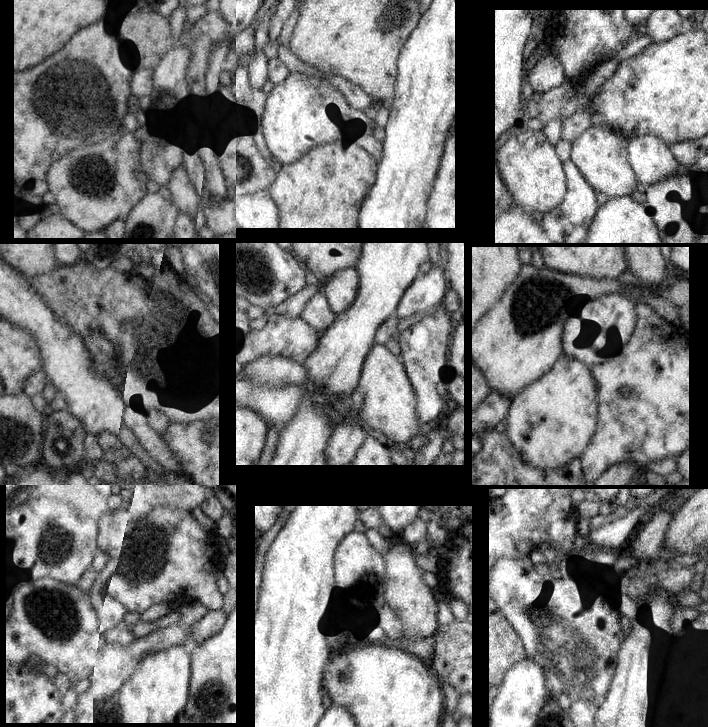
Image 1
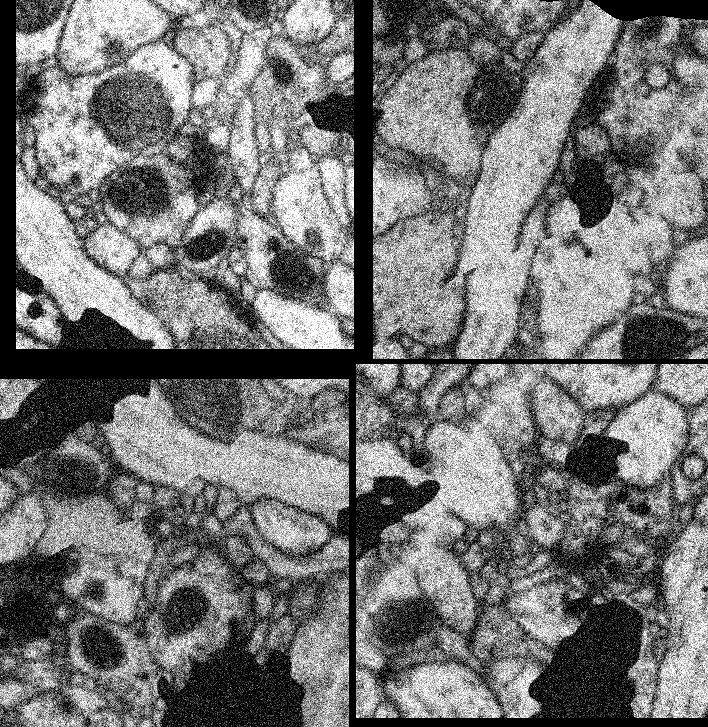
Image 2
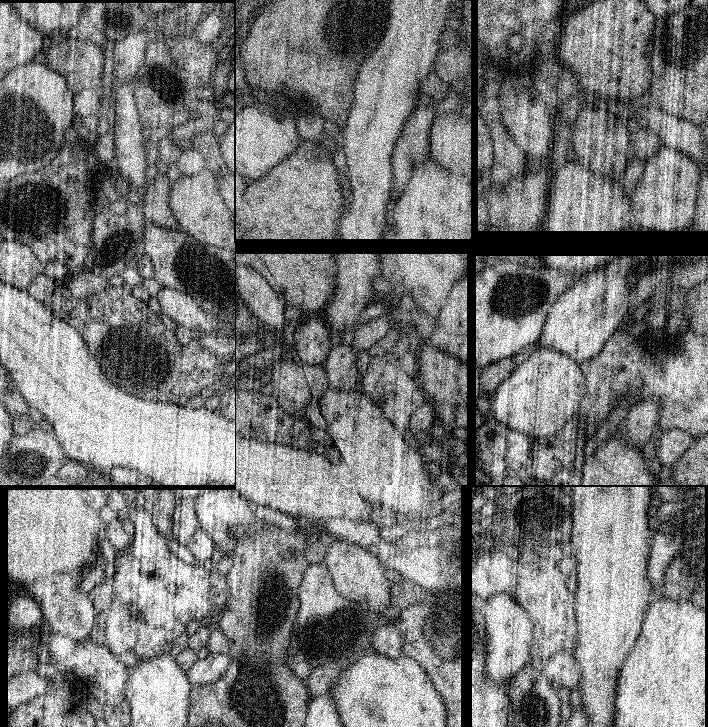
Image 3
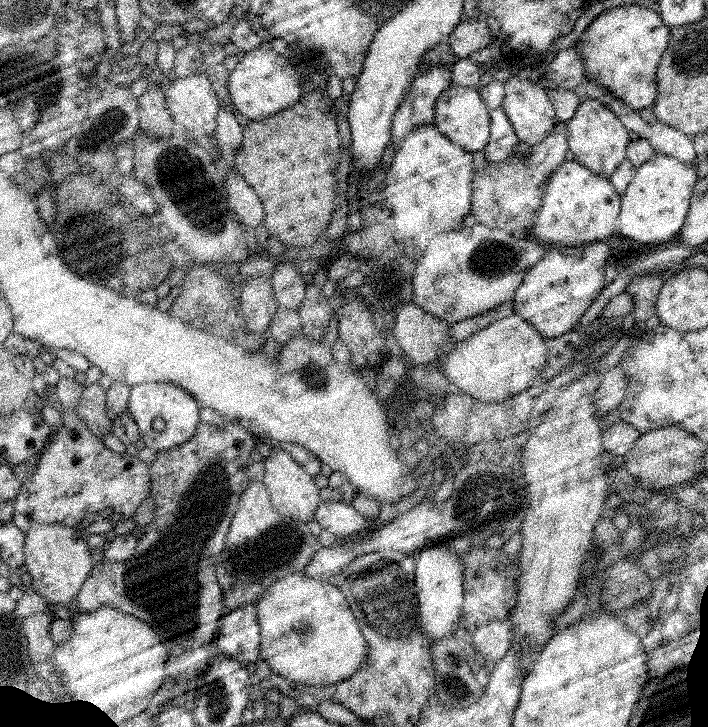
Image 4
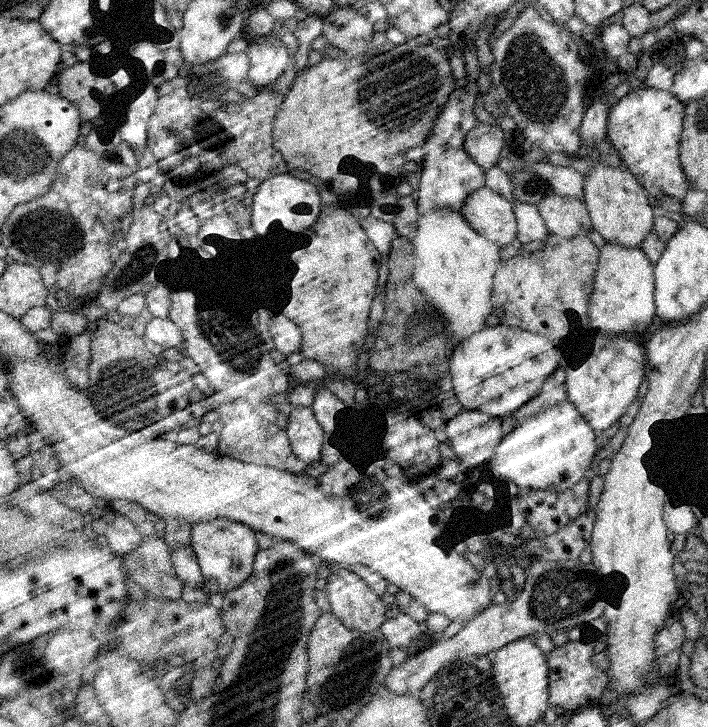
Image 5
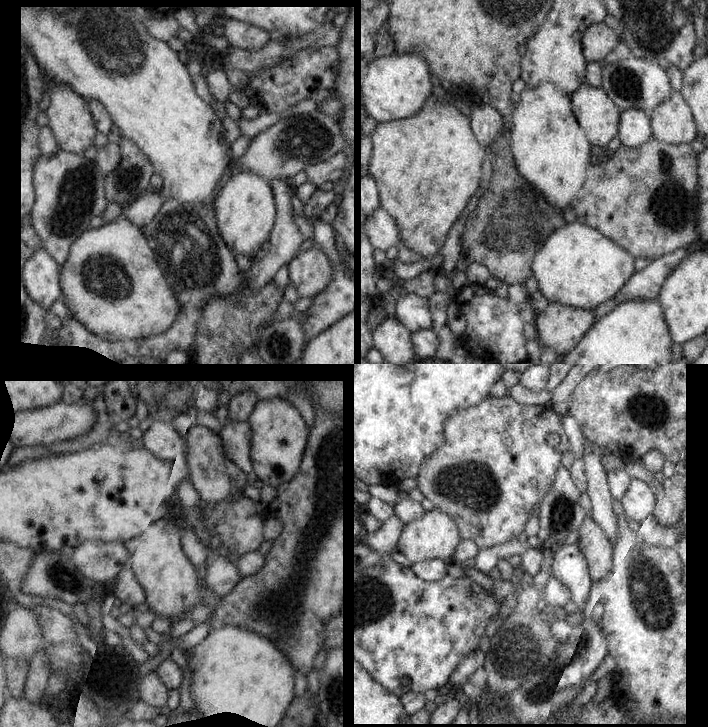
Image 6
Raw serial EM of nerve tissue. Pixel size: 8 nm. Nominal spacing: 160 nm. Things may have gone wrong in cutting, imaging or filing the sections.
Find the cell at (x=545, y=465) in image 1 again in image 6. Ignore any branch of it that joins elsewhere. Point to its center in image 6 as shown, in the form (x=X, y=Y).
(x=630, y=349)

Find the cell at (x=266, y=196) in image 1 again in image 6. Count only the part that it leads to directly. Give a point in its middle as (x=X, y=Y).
(x=381, y=228)

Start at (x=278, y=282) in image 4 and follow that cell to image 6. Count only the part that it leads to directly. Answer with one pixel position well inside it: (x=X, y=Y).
(x=413, y=312)

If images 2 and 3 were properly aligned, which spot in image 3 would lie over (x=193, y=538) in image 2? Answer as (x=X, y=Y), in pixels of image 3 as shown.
(x=134, y=532)

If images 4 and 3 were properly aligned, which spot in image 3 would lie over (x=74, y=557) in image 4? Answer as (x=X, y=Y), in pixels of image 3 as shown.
(x=170, y=677)

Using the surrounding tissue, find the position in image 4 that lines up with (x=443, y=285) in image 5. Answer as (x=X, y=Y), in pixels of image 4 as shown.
(x=413, y=177)

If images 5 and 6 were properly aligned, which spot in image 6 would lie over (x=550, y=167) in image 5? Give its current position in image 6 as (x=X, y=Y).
(x=655, y=74)

